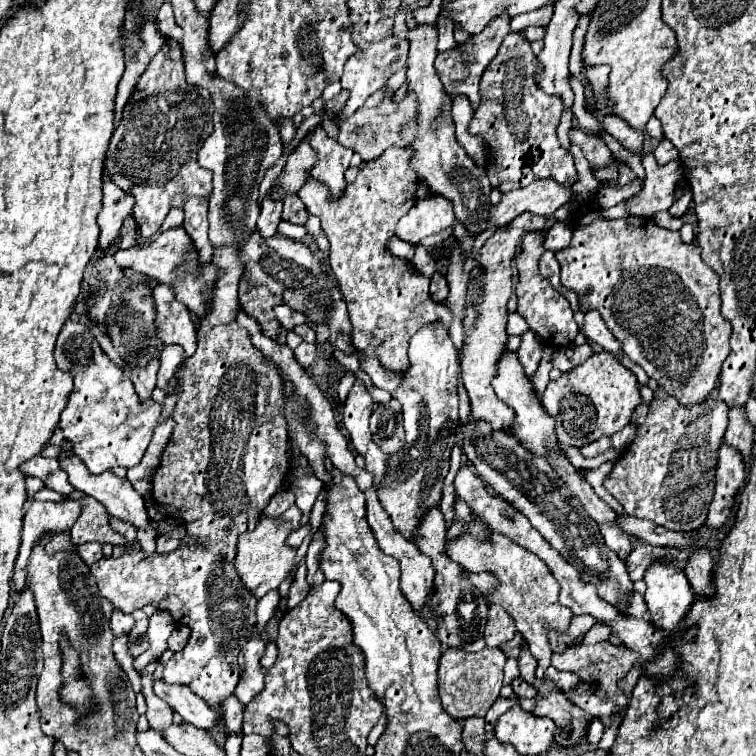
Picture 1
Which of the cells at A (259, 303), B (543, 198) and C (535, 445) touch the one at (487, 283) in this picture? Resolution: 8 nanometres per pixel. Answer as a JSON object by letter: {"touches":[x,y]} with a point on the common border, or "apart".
{"A":"apart","B":{"touches":[522,213]},"C":{"touches":[501,399]}}

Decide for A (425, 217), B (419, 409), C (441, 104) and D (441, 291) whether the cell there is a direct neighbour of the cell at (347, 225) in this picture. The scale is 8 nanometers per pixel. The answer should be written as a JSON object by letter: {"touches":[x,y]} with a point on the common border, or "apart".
{"A":{"touches":[403,216]},"B":{"touches":[414,333]},"C":{"touches":[411,164]},"D":{"touches":[429,294]}}

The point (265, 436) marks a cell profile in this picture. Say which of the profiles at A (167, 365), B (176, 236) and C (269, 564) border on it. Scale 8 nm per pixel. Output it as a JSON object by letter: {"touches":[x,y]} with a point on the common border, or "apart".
{"A":{"touches":[178,367]},"B":{"touches":[218,275]},"C":{"touches":[235,558]}}

